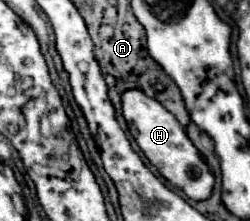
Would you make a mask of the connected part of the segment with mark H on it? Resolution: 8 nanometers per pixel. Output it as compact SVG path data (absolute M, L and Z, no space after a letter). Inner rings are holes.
M127 90L121 96L123 102L123 116L129 124L129 132L137 140L143 154L149 158L149 162L169 180L173 186L183 190L191 200L207 200L215 186L215 176L209 172L205 160L201 158L199 150L193 146L193 142L187 138L185 128L177 122L177 118L163 108L161 102L155 98L149 98L141 90Z

